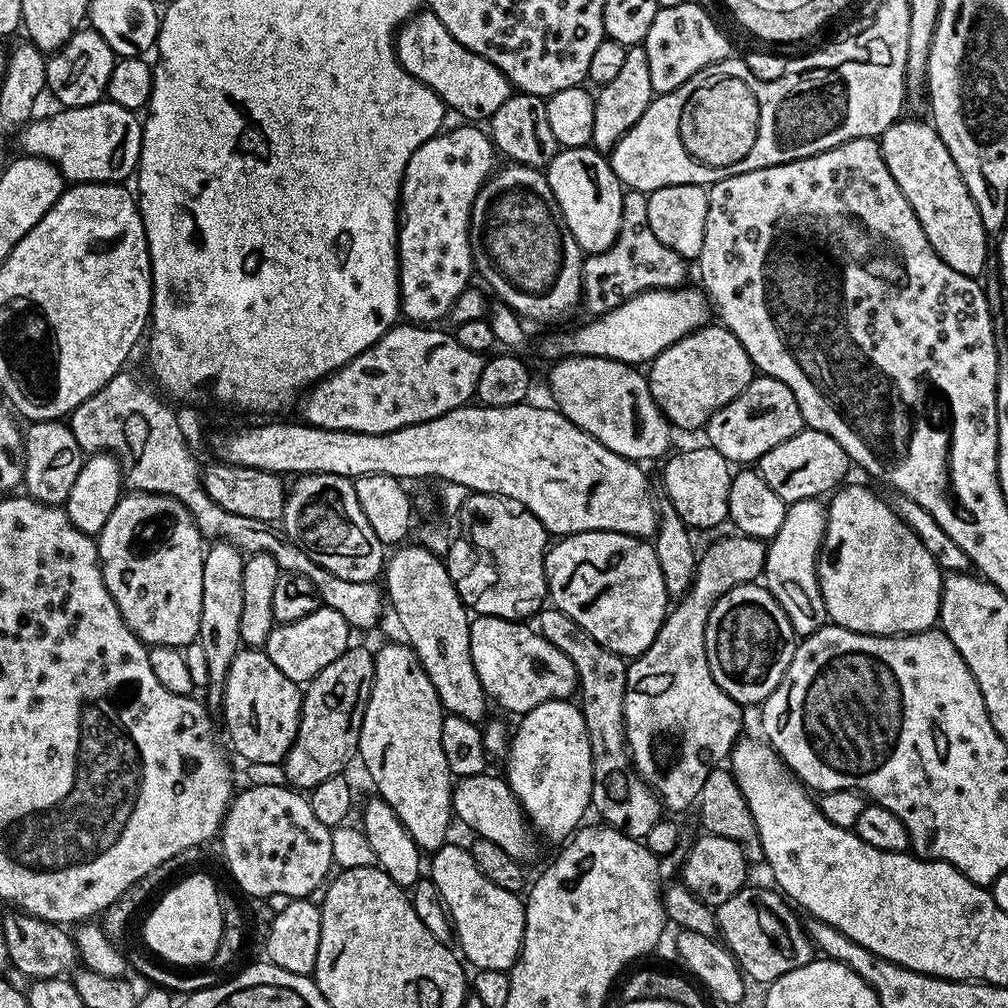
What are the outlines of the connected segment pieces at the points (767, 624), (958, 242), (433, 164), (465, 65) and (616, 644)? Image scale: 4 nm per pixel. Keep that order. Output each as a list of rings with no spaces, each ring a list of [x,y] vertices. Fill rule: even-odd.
[[[760,582],[740,584],[719,596],[708,615],[704,637],[706,658],[710,662],[710,674],[714,674],[714,682],[718,682],[721,690],[730,694],[730,698],[734,698],[741,706],[763,705],[765,698],[778,686],[778,682],[782,682],[798,643],[797,634],[790,626],[790,618],[786,618],[786,610],[778,606],[778,602]]]
[[[901,118],[886,129],[879,142],[882,158],[890,174],[894,174],[894,182],[906,194],[906,202],[910,202],[918,222],[922,222],[930,246],[958,274],[983,277],[984,263],[990,260],[990,236],[982,226],[982,218],[978,218],[978,206],[974,206],[962,174],[954,166],[954,158],[950,158],[950,150],[946,150],[935,128],[925,121],[923,124]]]
[[[464,126],[468,128],[452,128],[441,131],[439,134],[431,136],[410,158],[410,162],[404,171],[404,182],[400,186],[399,211],[402,215],[398,220],[398,263],[400,265],[400,311],[409,321],[419,322],[421,325],[428,326],[433,322],[440,322],[440,319],[447,317],[459,295],[469,287],[471,276],[474,276],[474,257],[472,255],[472,241],[470,239],[470,225],[472,223],[472,203],[478,194],[478,190],[484,185],[484,181],[492,175],[494,165],[492,165],[492,156],[494,157],[494,145],[490,139],[489,133],[484,132],[480,126]]]
[[[420,10],[408,17],[399,25],[394,36],[394,47],[396,59],[400,65],[414,78],[418,78],[449,109],[461,112],[468,122],[491,121],[494,110],[502,106],[512,95],[514,89],[512,84],[494,62],[474,54],[442,22],[431,12],[431,10]]]
[[[575,532],[572,536],[557,539],[549,547],[548,551],[544,554],[544,569],[546,570],[548,600],[551,607],[562,610],[562,614],[566,614],[571,620],[578,622],[578,626],[582,626],[582,630],[586,630],[586,634],[594,637],[603,648],[609,648],[618,656],[635,658],[642,655],[654,642],[658,630],[664,624],[664,617],[670,611],[670,597],[666,590],[666,582],[662,582],[662,566],[658,566],[656,549],[647,539],[641,537],[628,536],[625,532]]]

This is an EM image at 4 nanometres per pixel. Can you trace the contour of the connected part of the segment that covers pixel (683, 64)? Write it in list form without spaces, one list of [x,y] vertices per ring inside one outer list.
[[[682,2],[678,6],[660,8],[654,14],[654,22],[650,22],[650,30],[642,45],[646,50],[646,62],[650,62],[650,86],[653,93],[672,92],[682,86],[682,82],[694,78],[698,70],[733,55],[727,34],[712,19],[708,11],[696,2]]]

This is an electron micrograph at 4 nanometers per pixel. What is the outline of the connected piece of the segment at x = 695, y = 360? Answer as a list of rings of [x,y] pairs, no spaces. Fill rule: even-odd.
[[[705,326],[683,336],[650,362],[646,375],[650,394],[669,425],[703,429],[726,402],[738,398],[754,378],[752,359],[729,328]]]

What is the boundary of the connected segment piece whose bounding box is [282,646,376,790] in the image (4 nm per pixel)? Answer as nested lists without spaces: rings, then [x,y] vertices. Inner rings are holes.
[[[349,647],[330,666],[326,666],[302,692],[300,725],[288,754],[282,761],[284,776],[296,790],[311,790],[326,778],[345,771],[348,759],[357,755],[360,747],[360,727],[366,714],[366,702],[376,673],[373,653],[364,648]]]

